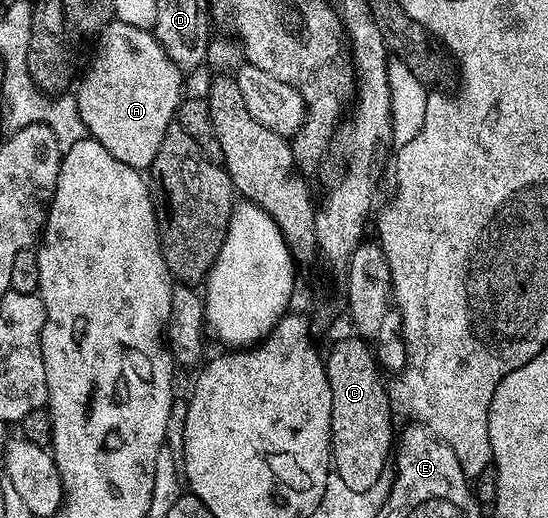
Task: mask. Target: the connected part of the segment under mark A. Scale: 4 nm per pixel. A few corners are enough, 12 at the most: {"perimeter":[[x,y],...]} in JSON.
{"perimeter":[[111,20],[76,86],[89,137],[142,172],[184,97],[150,30]]}

